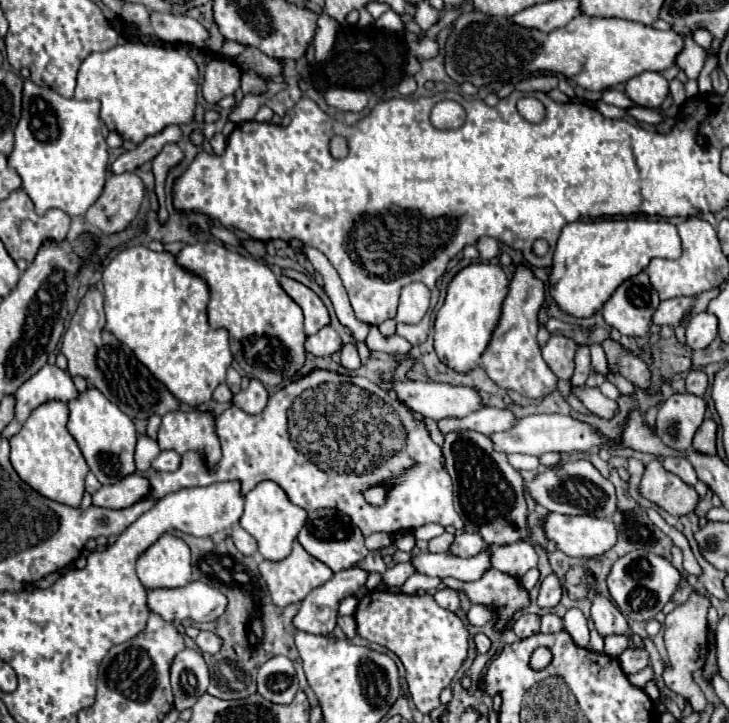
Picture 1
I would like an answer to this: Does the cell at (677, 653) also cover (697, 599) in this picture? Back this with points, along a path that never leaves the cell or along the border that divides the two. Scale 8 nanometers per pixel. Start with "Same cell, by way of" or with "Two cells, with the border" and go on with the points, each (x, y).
Same cell, by way of (684, 626)

